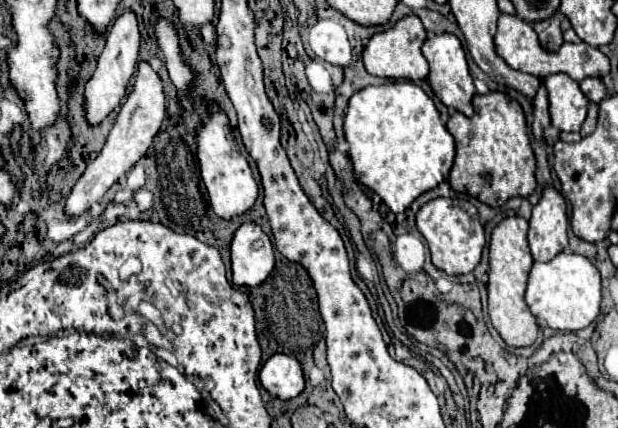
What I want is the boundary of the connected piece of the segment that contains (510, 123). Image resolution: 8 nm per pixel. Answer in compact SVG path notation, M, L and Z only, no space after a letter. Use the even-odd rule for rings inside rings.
M501 91L473 97L475 115L469 119L455 113L447 129L455 137L457 157L449 175L449 185L457 193L469 193L489 207L503 207L511 197L535 193L535 155L527 137L527 123L521 105Z

